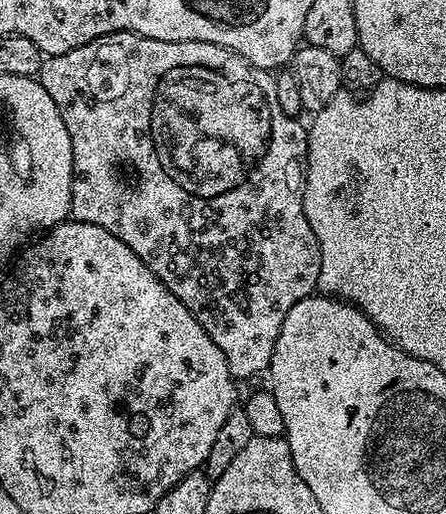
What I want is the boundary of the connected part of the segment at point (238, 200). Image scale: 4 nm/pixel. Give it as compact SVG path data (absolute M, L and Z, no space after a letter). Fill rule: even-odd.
M109 33L100 39L92 39L92 43L84 43L84 47L76 47L72 51L64 51L63 53L55 53L47 56L43 60L42 65L38 69L36 79L44 87L44 91L48 91L48 95L52 95L52 103L56 103L56 107L60 111L60 119L64 119L64 127L68 127L68 139L72 139L72 203L70 204L70 217L80 223L96 223L96 227L104 227L104 231L112 231L112 235L116 235L116 239L120 239L120 243L128 243L128 247L132 247L132 251L136 251L136 255L140 255L142 262L148 267L148 271L152 271L152 275L156 275L164 283L164 287L168 287L168 291L172 291L172 295L176 295L176 299L180 299L180 303L184 303L184 307L188 307L188 311L192 311L192 315L196 315L196 319L204 327L204 331L208 331L208 335L212 339L212 343L216 343L216 347L220 347L220 351L224 351L224 355L228 359L228 371L236 379L242 377L254 377L257 373L265 374L270 367L270 360L274 354L276 347L276 339L280 335L280 327L284 327L284 319L288 315L288 311L292 311L292 307L296 307L296 303L300 303L304 298L311 296L317 290L318 280L320 279L320 243L316 239L316 235L312 231L312 227L308 223L308 219L302 210L302 187L306 183L306 152L308 151L308 139L306 138L308 129L305 124L301 125L298 117L289 117L284 115L284 110L280 107L280 99L276 99L276 83L274 82L275 74L269 69L261 69L256 67L248 59L244 59L236 51L232 51L223 45L216 43L204 43L203 41L165 41L164 39L148 39L139 33ZM168 71L168 77L174 75L174 83L180 83L180 107L184 107L188 111L188 115L194 117L194 139L198 139L198 151L186 153L184 157L174 157L180 165L180 181L174 181L180 189L178 191L158 191L152 189L154 183L150 187L146 185L134 185L128 180L128 174L122 171L122 157L126 157L126 145L128 145L128 133L132 125L146 125L146 117L148 117L148 109L150 109L150 99L152 99L152 91L156 81L160 79L162 73Z

